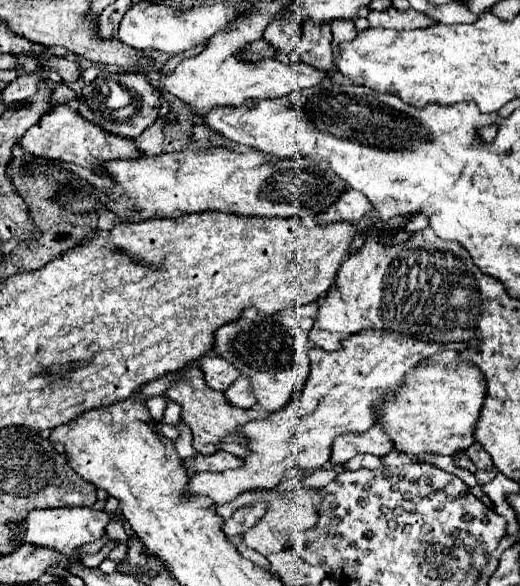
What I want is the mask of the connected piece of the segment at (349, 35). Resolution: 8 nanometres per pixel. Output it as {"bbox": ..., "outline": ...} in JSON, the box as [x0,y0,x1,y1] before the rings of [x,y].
{"bbox":[331,19,358,63],"outline":[[[340,19],[331,23],[332,34],[334,36],[332,47],[334,51],[334,63],[340,59],[340,43],[343,41],[352,41],[358,31],[354,27],[354,19]]]}

